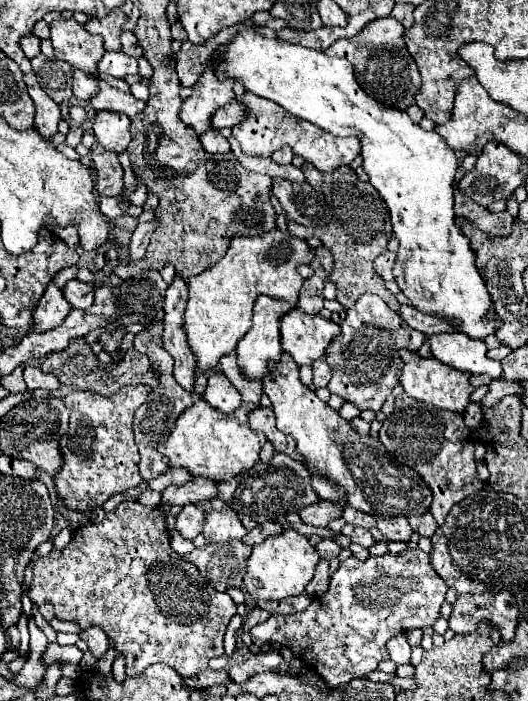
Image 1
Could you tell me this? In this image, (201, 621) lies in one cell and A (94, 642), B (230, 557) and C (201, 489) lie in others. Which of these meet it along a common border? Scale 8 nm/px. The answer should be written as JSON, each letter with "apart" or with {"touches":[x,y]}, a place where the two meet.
{"A":{"touches":[98,627]},"B":{"touches":[202,576]},"C":{"touches":[168,501]}}

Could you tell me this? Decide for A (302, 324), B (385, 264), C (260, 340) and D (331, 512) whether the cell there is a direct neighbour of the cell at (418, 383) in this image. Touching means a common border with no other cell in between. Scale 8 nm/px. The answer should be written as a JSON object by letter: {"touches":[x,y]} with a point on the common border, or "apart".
{"A":"apart","B":"apart","C":"apart","D":"apart"}

